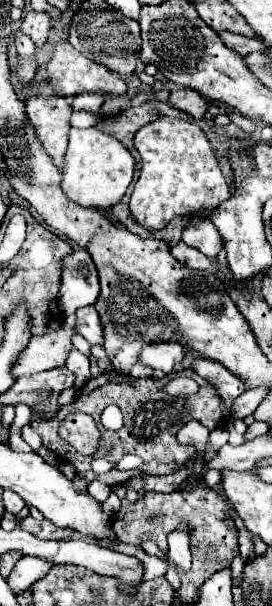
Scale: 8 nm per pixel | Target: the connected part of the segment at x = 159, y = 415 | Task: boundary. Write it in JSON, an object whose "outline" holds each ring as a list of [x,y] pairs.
{"outline":[[[110,371],[110,373],[104,373],[96,379],[90,379],[78,399],[74,403],[70,403],[68,407],[60,409],[58,417],[54,417],[52,421],[44,421],[44,423],[32,423],[32,429],[36,433],[40,433],[42,437],[42,443],[44,447],[52,449],[54,453],[62,451],[62,461],[64,459],[70,459],[70,465],[74,463],[74,455],[76,455],[76,449],[72,451],[66,451],[66,441],[58,437],[58,425],[60,421],[68,415],[68,413],[76,413],[76,411],[82,411],[82,413],[88,413],[92,415],[92,419],[100,419],[100,413],[112,403],[112,405],[118,405],[124,413],[124,427],[120,431],[106,431],[106,447],[112,447],[112,463],[114,463],[114,469],[108,473],[108,477],[104,475],[104,483],[110,481],[110,485],[116,485],[116,483],[124,483],[132,477],[132,473],[122,473],[122,479],[118,479],[118,469],[116,469],[116,463],[120,461],[120,457],[132,453],[132,455],[138,455],[142,457],[142,467],[140,471],[142,473],[150,473],[150,475],[168,475],[168,473],[174,473],[178,471],[186,459],[194,453],[194,447],[192,445],[180,445],[176,441],[176,433],[190,421],[190,419],[196,419],[200,421],[204,427],[208,429],[216,429],[222,425],[222,421],[227,420],[230,415],[224,415],[226,407],[218,395],[218,391],[202,377],[194,377],[196,383],[200,383],[200,391],[196,395],[178,395],[178,397],[170,397],[166,393],[162,393],[162,387],[172,381],[174,377],[164,377],[164,379],[136,379],[136,377],[130,377],[130,375],[120,375],[116,371]]]}

